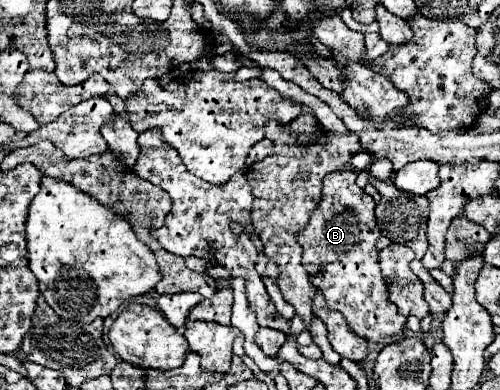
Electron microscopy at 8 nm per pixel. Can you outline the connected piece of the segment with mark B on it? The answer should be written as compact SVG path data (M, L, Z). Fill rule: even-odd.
M336 171L324 177L322 199L312 211L308 225L298 233L304 249L302 263L310 283L322 291L326 305L344 315L348 325L366 341L382 341L400 335L406 317L388 303L388 289L380 273L376 241L380 231L374 219L374 199L356 185L354 171Z

